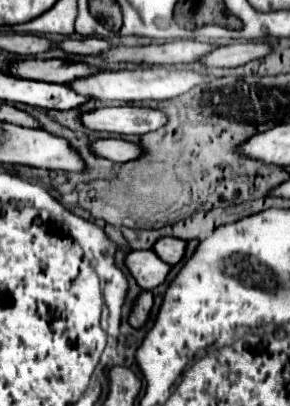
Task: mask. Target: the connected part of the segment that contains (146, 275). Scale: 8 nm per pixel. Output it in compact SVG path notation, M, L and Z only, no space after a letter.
M140 250L140 252L130 252L126 256L126 266L130 268L132 276L144 290L152 290L168 278L172 266L164 264L160 258L156 258L154 250Z

